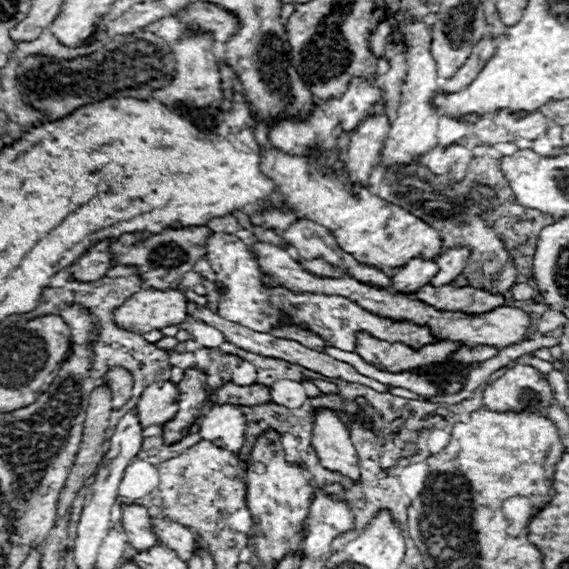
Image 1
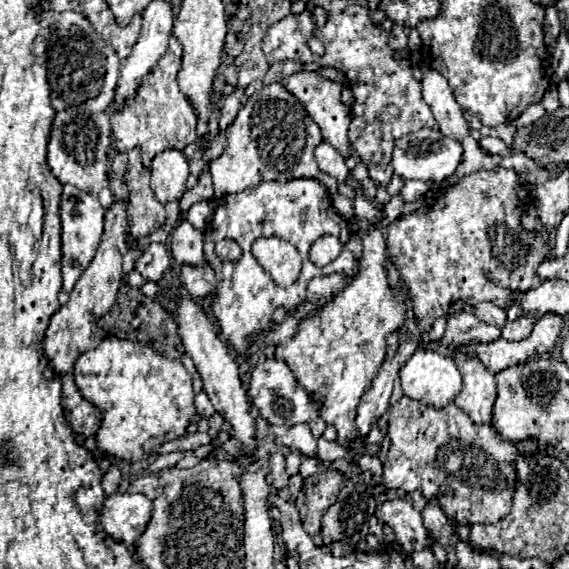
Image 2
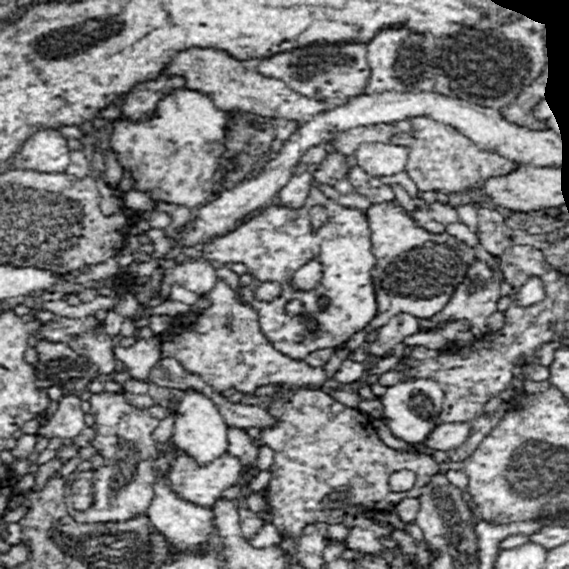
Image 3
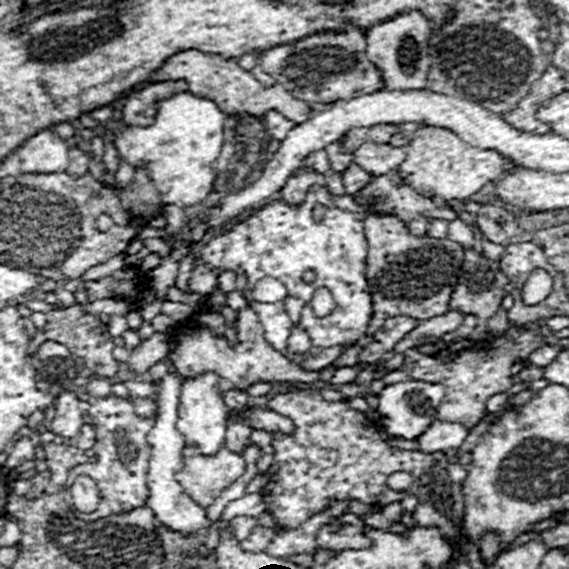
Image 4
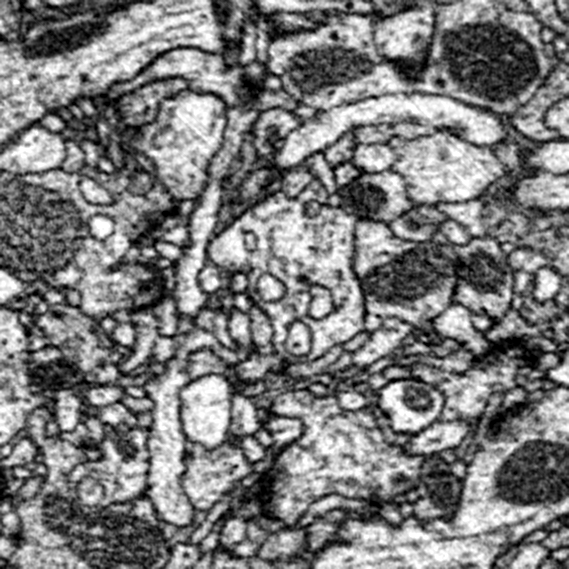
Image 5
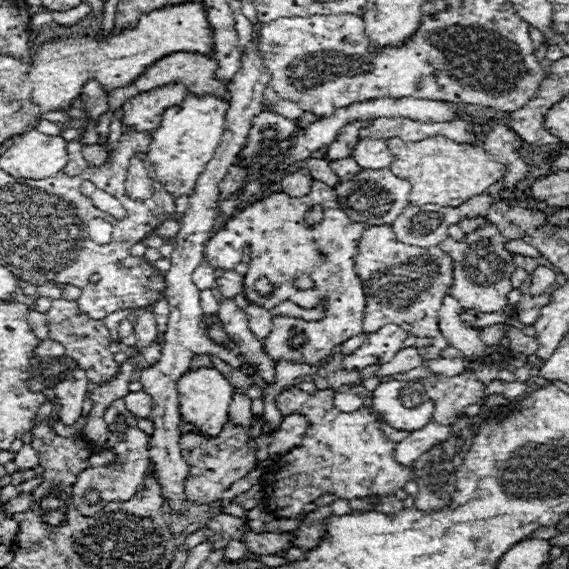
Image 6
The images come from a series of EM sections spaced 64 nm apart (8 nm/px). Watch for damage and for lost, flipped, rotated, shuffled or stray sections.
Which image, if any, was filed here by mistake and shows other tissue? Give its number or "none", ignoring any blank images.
1

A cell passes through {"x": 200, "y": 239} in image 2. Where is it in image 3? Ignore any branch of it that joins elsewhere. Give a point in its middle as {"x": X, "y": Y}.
{"x": 334, "y": 169}

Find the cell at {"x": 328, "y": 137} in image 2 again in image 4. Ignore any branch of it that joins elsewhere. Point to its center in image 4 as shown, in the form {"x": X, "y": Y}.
{"x": 483, "y": 299}

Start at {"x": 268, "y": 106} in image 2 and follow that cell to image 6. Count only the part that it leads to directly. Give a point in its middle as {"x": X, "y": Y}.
{"x": 405, "y": 285}

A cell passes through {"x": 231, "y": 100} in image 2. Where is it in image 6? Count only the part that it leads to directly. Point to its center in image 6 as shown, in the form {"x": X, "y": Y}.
{"x": 376, "y": 198}

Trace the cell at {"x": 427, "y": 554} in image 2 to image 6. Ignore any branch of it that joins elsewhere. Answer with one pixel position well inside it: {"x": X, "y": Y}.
{"x": 26, "y": 459}

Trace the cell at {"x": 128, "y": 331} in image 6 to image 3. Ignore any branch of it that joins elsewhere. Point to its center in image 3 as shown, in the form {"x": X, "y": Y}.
{"x": 114, "y": 321}

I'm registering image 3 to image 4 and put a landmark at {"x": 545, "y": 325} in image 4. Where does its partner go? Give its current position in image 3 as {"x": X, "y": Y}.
{"x": 545, "y": 325}

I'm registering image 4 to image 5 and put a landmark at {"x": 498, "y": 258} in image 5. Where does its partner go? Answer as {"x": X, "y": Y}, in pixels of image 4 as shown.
{"x": 496, "y": 256}

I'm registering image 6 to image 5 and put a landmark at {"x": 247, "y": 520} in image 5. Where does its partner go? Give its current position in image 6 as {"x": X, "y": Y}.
{"x": 250, "y": 517}

